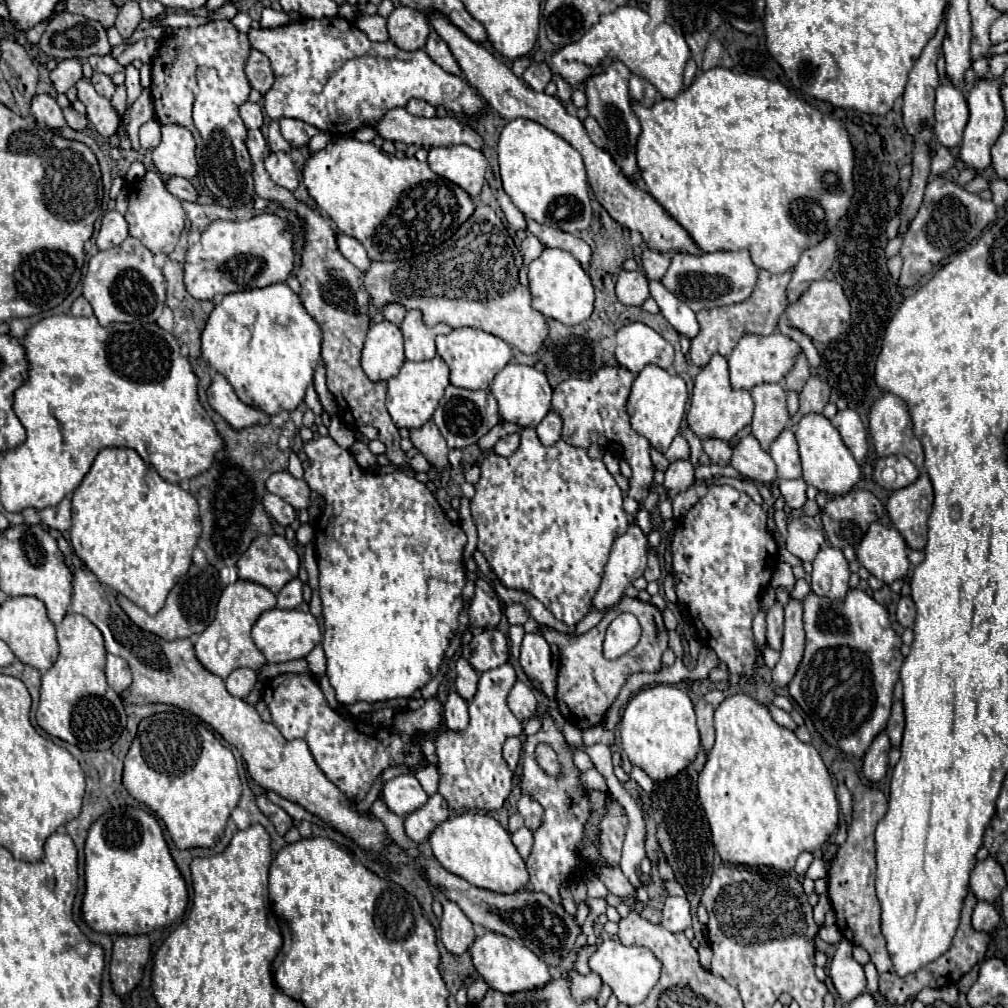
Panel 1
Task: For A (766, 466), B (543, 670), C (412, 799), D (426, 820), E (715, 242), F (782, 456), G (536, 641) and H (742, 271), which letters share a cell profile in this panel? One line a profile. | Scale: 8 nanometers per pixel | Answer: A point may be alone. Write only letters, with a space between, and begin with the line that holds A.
A
B G
C
D
E
F
H

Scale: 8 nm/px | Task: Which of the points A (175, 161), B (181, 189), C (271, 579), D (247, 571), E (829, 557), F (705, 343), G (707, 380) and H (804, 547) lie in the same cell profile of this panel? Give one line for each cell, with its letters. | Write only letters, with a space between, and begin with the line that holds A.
A
B
C D
E
F
G
H

